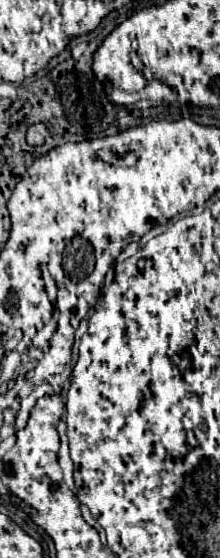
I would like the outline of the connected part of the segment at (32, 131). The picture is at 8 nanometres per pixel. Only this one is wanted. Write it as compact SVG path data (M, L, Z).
M32 124L26 132L26 142L30 146L40 146L40 144L44 144L46 136L48 136L48 130L44 124Z

